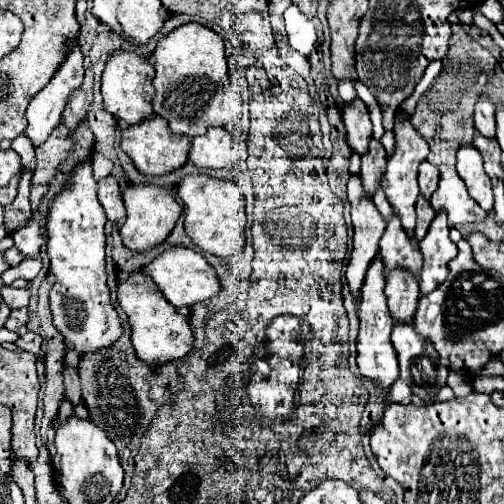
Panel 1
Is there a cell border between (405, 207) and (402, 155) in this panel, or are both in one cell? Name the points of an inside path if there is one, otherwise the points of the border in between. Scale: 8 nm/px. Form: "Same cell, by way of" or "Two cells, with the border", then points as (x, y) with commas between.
Same cell, by way of (393, 180)

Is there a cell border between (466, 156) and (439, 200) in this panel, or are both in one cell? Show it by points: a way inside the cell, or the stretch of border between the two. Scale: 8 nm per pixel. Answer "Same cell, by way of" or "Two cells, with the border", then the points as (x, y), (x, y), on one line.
Two cells, with the border (455, 166), (459, 172), (459, 177), (467, 186), (469, 195), (487, 212)

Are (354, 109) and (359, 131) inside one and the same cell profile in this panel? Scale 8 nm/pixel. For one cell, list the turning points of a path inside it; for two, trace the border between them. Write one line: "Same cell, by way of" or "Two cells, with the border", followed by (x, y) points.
Same cell, by way of (352, 122)

